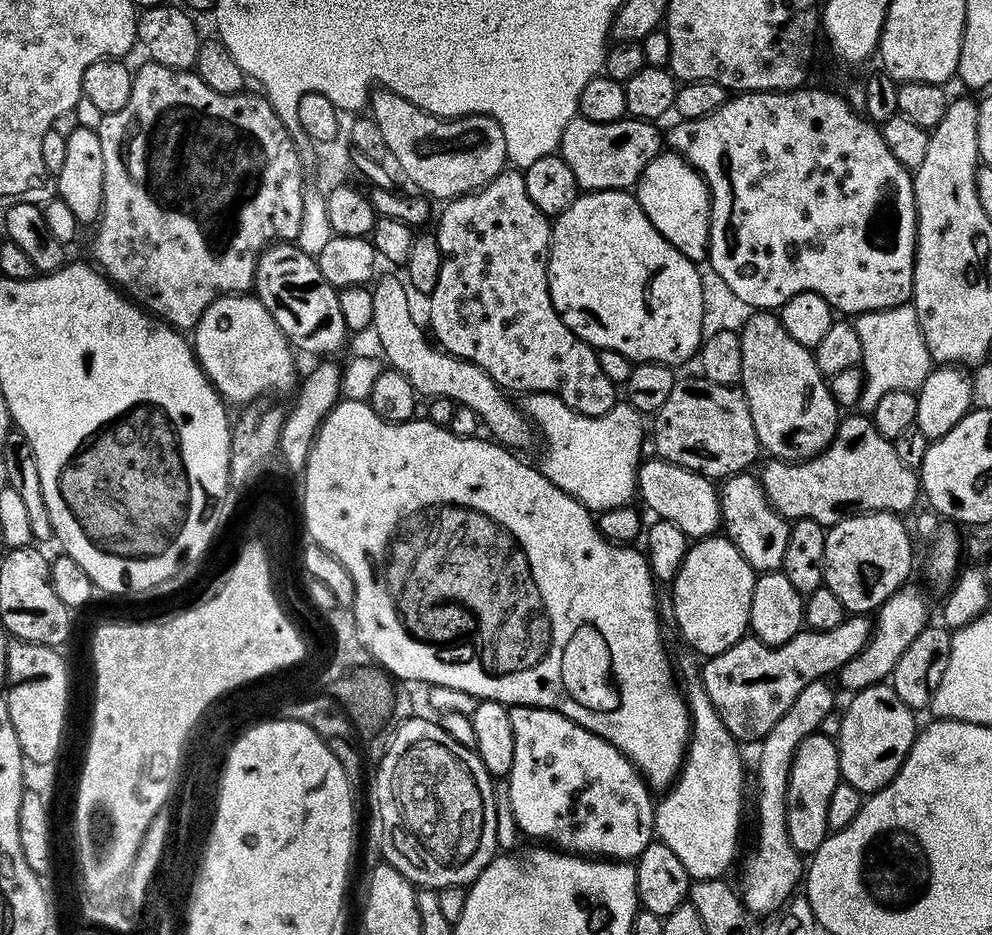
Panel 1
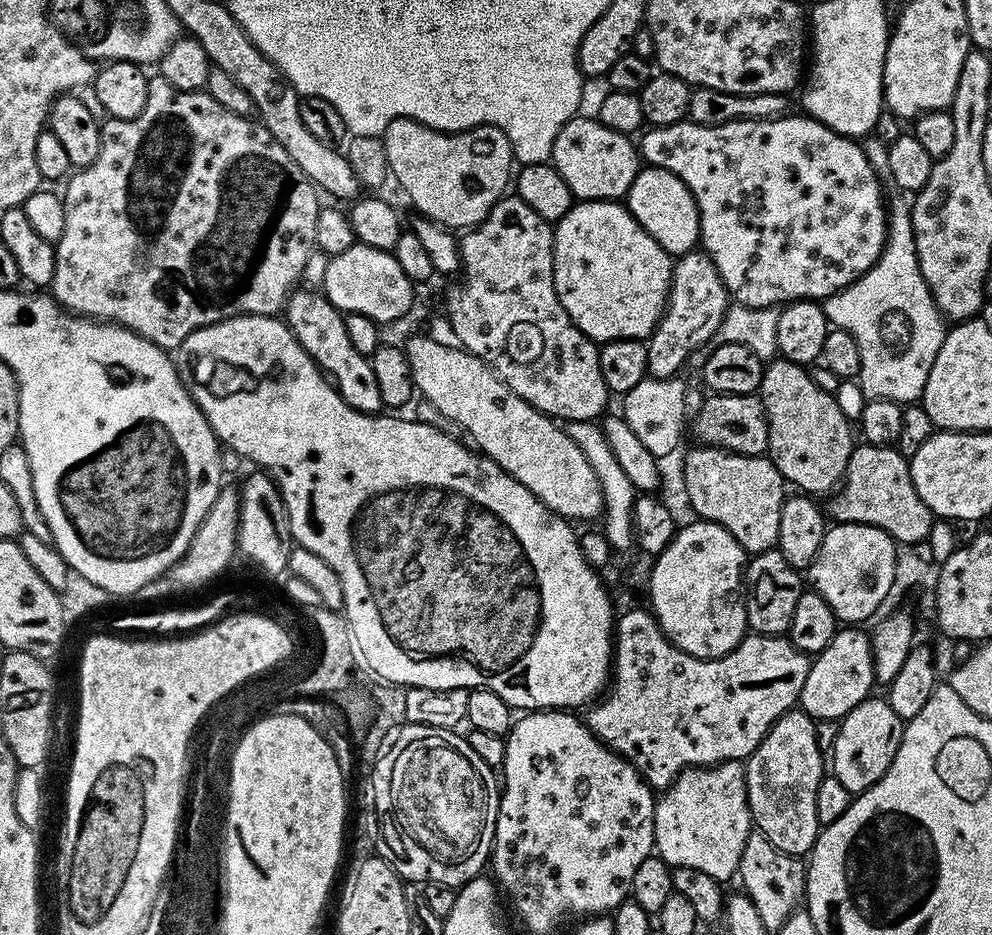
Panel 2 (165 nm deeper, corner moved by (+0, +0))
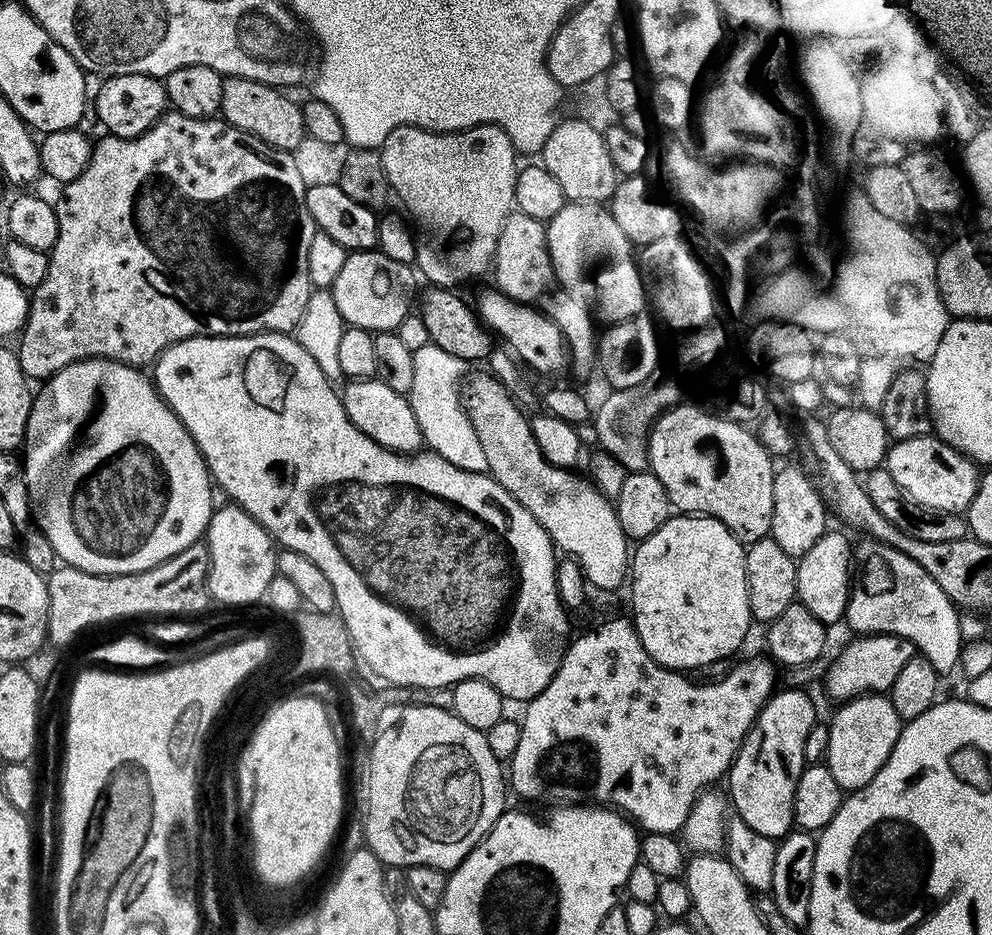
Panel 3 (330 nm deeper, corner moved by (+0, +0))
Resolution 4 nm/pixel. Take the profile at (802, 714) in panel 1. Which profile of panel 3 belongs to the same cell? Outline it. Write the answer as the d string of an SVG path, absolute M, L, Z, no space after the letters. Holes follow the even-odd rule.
M860 634L852 640L832 660L828 673L824 676L824 688L836 699L836 702L855 700L865 694L884 694L894 686L902 666L917 655L917 650L909 640L900 636L883 634Z

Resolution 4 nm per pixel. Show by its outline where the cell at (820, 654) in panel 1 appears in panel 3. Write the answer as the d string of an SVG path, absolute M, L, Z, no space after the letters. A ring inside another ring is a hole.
M631 619L608 620L589 632L584 632L576 641L569 643L564 649L564 657L554 674L554 678L533 700L527 701L528 708L520 720L522 739L518 741L518 750L514 750L512 759L506 768L506 776L510 781L510 788L517 792L524 800L533 800L536 804L548 804L547 806L567 806L569 804L582 804L591 802L596 806L611 806L615 811L625 815L637 829L645 833L666 834L672 836L683 829L687 816L694 806L698 793L707 789L716 779L723 777L732 767L734 758L744 741L744 735L750 730L750 726L756 721L756 716L762 710L762 706L770 699L772 693L777 691L776 684L777 665L771 659L744 660L736 664L721 680L713 684L695 684L687 680L683 671L675 668L667 668L654 658L642 646L636 629L632 627Z

